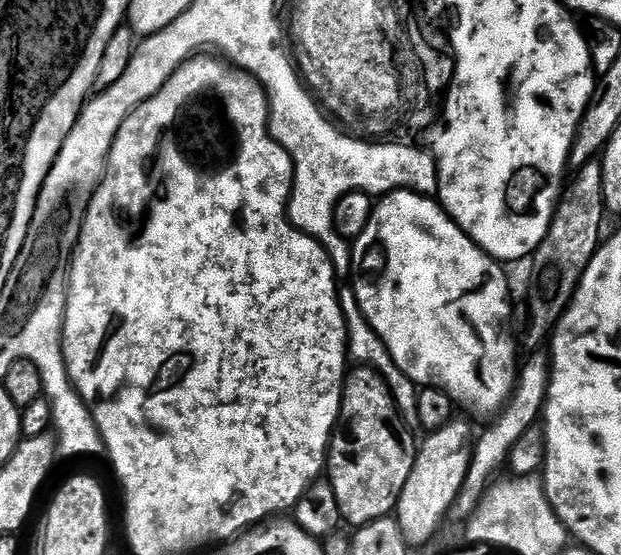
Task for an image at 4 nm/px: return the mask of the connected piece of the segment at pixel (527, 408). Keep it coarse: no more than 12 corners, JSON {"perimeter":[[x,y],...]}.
{"perimeter":[[550,356],[523,361],[515,389],[470,452],[454,505],[468,514],[514,442],[541,419]]}

